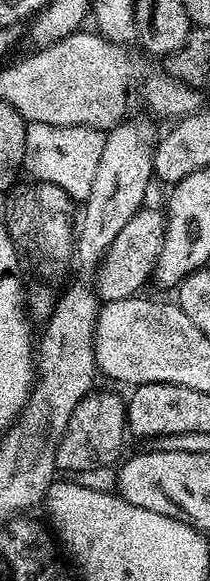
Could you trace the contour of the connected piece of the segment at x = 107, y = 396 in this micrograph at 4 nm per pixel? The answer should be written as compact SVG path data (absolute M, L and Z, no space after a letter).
M94 390L83 397L79 406L75 406L71 422L67 422L67 430L57 447L58 469L62 473L70 474L116 465L122 459L121 451L125 448L125 436L127 437L126 401L122 397L120 400L113 392Z

